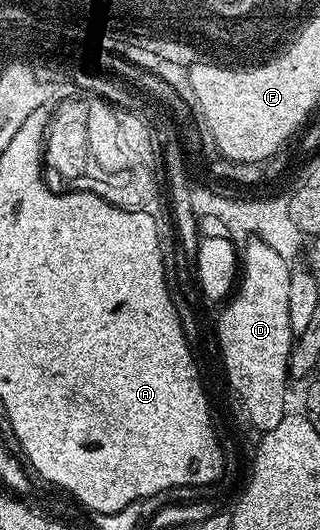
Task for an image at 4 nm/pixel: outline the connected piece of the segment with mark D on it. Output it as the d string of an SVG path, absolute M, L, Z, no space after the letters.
M251 236L246 239L248 241L241 246L241 277L237 282L237 289L230 295L229 301L224 305L223 311L219 314L219 354L223 357L223 370L227 373L227 382L235 389L235 394L240 398L241 409L249 416L252 424L262 432L277 428L277 424L281 424L284 414L288 413L287 406L287 382L289 383L289 367L291 365L291 347L293 345L293 335L289 324L289 286L290 276L293 271L293 266L288 259L275 252L269 244L263 242L263 239L256 236Z

